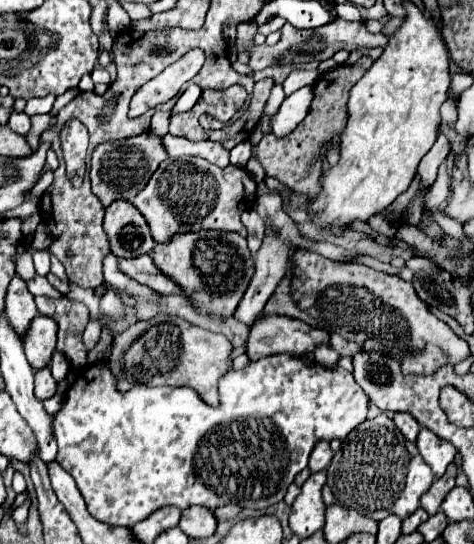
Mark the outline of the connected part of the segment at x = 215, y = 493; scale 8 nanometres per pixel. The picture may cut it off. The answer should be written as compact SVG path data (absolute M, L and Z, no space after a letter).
M271 355L271 357L263 357L259 361L247 363L245 369L239 369L239 371L229 369L219 379L219 405L215 409L209 409L199 399L199 395L189 387L135 387L131 391L121 393L115 389L115 379L111 375L111 371L107 369L107 357L105 357L105 361L87 365L81 371L77 371L77 381L67 391L67 405L63 405L63 409L55 415L53 429L55 429L57 447L59 447L55 461L59 465L63 465L63 469L67 469L67 473L71 473L71 477L75 479L77 489L81 491L81 495L85 499L87 511L97 521L103 521L107 525L123 525L123 527L129 525L131 527L137 521L145 519L155 509L159 509L163 505L173 505L173 503L209 503L209 505L205 505L209 509L215 509L215 507L227 505L227 503L235 503L239 507L265 509L269 505L279 503L283 499L287 487L293 483L295 475L307 467L311 447L315 447L315 443L319 439L327 439L327 441L345 439L351 429L355 429L359 423L363 423L367 419L367 405L369 405L367 395L363 393L363 389L359 389L353 375L349 371L345 371L341 365L327 369L319 363L309 365L301 357L291 357L291 355Z

